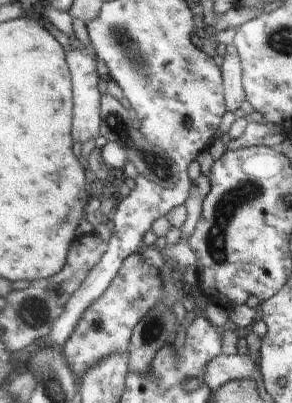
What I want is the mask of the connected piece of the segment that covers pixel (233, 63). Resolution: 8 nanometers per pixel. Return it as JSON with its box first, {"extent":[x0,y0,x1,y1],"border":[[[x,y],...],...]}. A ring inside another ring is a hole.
{"extent":[221,44,246,112],"border":[[[233,44],[226,45],[226,53],[221,69],[224,70],[225,97],[229,111],[234,112],[246,100],[242,84],[242,67],[238,51]]]}

